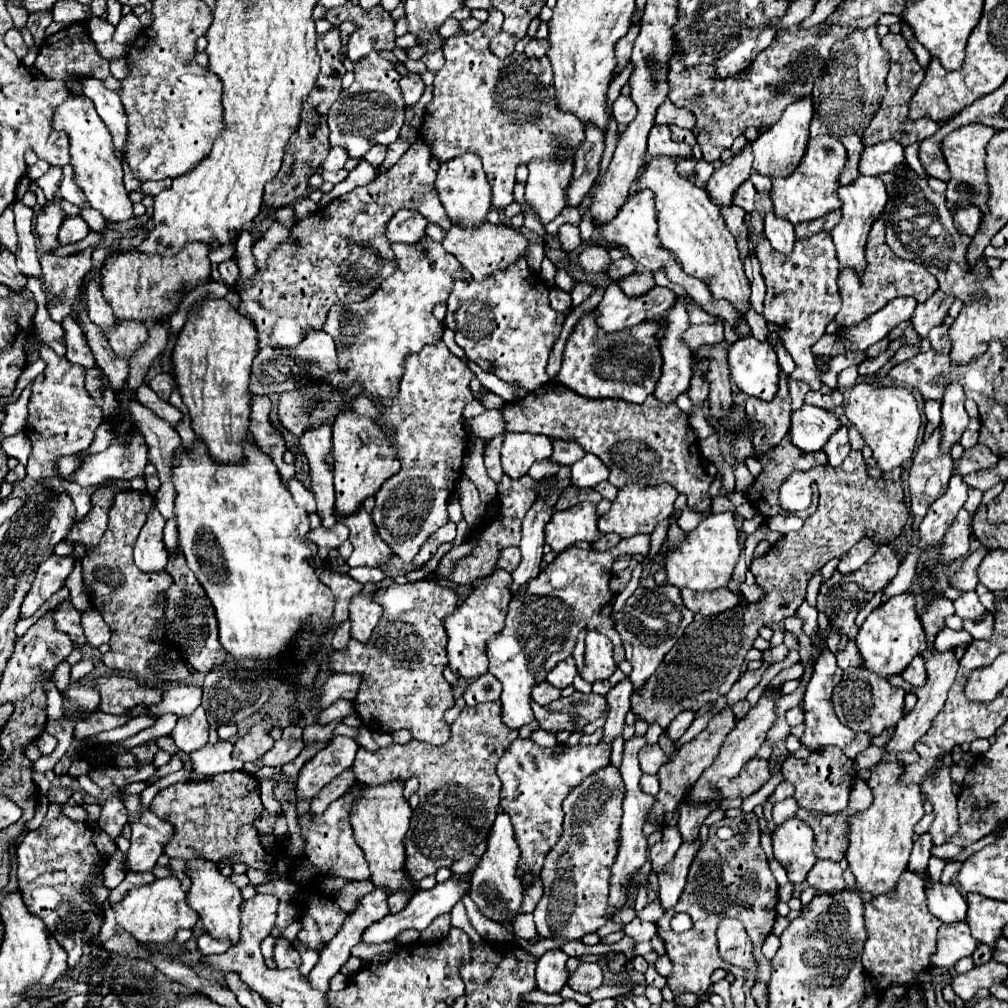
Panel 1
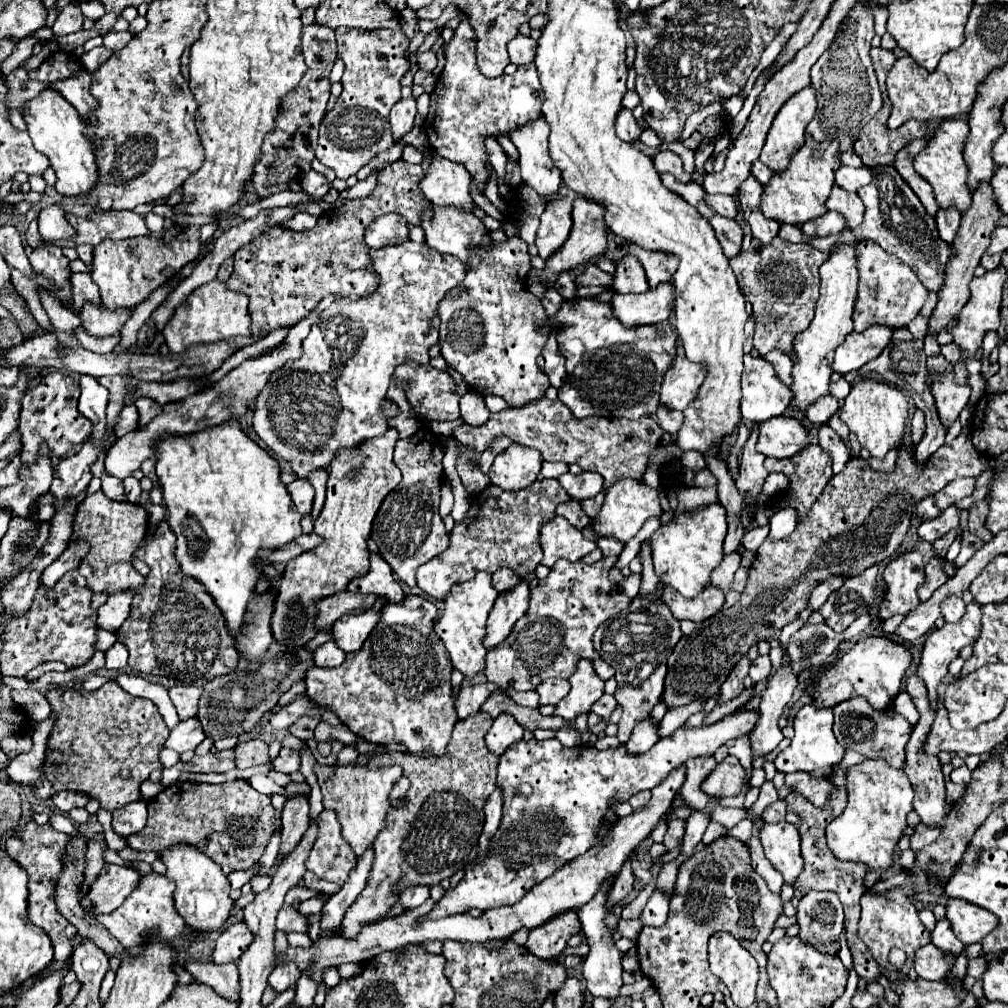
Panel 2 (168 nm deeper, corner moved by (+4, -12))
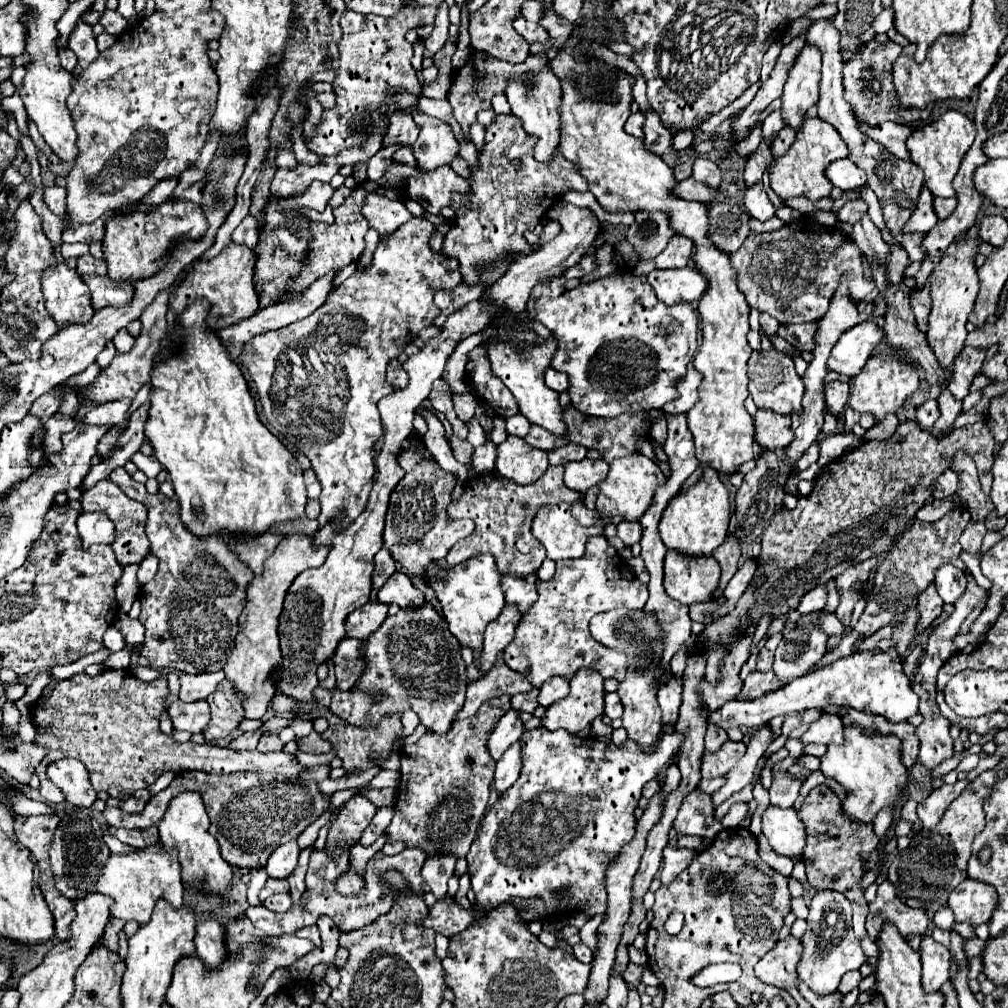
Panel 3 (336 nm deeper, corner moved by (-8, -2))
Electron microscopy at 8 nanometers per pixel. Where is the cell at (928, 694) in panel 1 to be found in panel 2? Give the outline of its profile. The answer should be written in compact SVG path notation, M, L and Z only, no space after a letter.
M976 601L974 603L968 603L966 605L966 615L958 623L946 623L942 629L934 629L926 637L924 647L922 647L920 665L922 665L922 679L924 679L926 687L928 687L928 695L930 695L932 709L936 709L936 689L942 683L942 679L948 675L948 665L952 663L952 659L958 657L959 651L964 645L974 645L976 643L976 639L980 635L980 629L982 629L980 617L982 617L980 605Z

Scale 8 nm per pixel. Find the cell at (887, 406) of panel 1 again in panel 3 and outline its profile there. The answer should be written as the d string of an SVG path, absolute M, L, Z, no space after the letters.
M876 353L870 357L870 361L864 365L864 369L852 379L850 387L850 407L858 413L870 413L876 421L884 421L886 415L896 415L904 401L918 389L920 377L914 367L908 363L902 363L900 359L894 359L888 353Z

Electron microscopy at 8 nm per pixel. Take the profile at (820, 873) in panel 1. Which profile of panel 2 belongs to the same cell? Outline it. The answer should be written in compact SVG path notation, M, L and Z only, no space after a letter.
M808 891L798 903L798 927L800 927L798 937L804 943L818 947L818 951L822 951L826 955L830 955L830 953L834 955L840 951L838 937L842 933L842 921L844 921L842 903L838 901L838 895L834 895L830 891Z

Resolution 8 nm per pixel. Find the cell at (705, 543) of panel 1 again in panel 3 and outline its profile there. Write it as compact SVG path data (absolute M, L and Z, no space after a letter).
M706 469L704 477L690 487L686 493L676 495L666 507L660 519L660 537L664 545L686 557L710 557L716 547L720 547L728 535L730 525L730 493L720 481L714 469Z

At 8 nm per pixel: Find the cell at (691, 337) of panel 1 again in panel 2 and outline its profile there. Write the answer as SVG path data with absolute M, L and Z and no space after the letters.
M676 357L674 367L670 367L664 375L660 389L660 405L684 411L696 397L702 379L704 379L704 369L700 365L690 363L684 357Z

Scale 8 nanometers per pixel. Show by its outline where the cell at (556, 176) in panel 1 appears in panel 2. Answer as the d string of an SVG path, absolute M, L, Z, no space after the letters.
M534 119L534 123L526 123L526 127L518 127L518 131L510 131L510 139L518 149L518 163L522 171L522 181L536 189L540 195L556 193L562 175L558 167L554 167L548 155L548 123L542 119Z

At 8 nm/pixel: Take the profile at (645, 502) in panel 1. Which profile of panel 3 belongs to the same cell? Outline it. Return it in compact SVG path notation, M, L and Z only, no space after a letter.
M622 457L618 461L610 463L608 477L598 485L598 501L596 511L600 517L622 517L624 521L640 521L640 517L646 513L646 509L652 505L656 489L666 483L664 473L660 467L648 459L648 457Z

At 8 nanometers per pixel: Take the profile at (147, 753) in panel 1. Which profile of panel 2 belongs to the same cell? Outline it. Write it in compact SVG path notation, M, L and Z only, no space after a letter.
M108 681L96 691L76 691L74 687L52 687L46 699L56 717L48 735L42 777L36 779L34 795L48 799L56 791L70 789L100 801L100 807L114 811L140 799L140 783L154 769L162 769L158 753L168 737L168 727L158 707L142 697L132 697L116 681Z

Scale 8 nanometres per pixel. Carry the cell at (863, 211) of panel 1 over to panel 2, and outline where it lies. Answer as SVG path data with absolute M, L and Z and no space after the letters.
M856 243L854 245L834 245L836 253L820 267L820 299L816 305L816 317L810 327L796 335L794 339L794 355L792 355L792 383L794 403L788 407L788 413L804 417L804 411L818 397L828 395L830 385L830 363L834 357L834 347L842 343L842 339L852 331L852 313L854 301L858 295L858 269L856 269Z

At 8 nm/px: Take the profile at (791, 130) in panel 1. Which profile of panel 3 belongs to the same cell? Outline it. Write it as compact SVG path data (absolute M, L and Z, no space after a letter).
M806 45L798 55L798 61L788 73L788 81L782 93L782 121L786 127L792 127L796 133L802 129L806 111L812 105L818 105L820 99L820 53Z

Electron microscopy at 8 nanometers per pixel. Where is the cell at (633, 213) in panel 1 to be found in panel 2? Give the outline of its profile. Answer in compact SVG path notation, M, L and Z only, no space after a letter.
M634 243L628 245L628 251L634 257L638 257L640 263L644 265L650 289L654 289L662 281L672 281L672 275L678 269L678 257L676 255L662 253L662 251L646 251Z

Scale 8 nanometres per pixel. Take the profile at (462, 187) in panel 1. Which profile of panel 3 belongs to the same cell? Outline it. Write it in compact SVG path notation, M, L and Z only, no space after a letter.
M422 111L414 115L414 121L420 125L420 135L412 149L422 171L434 171L440 165L450 165L460 155L460 143L448 123Z

